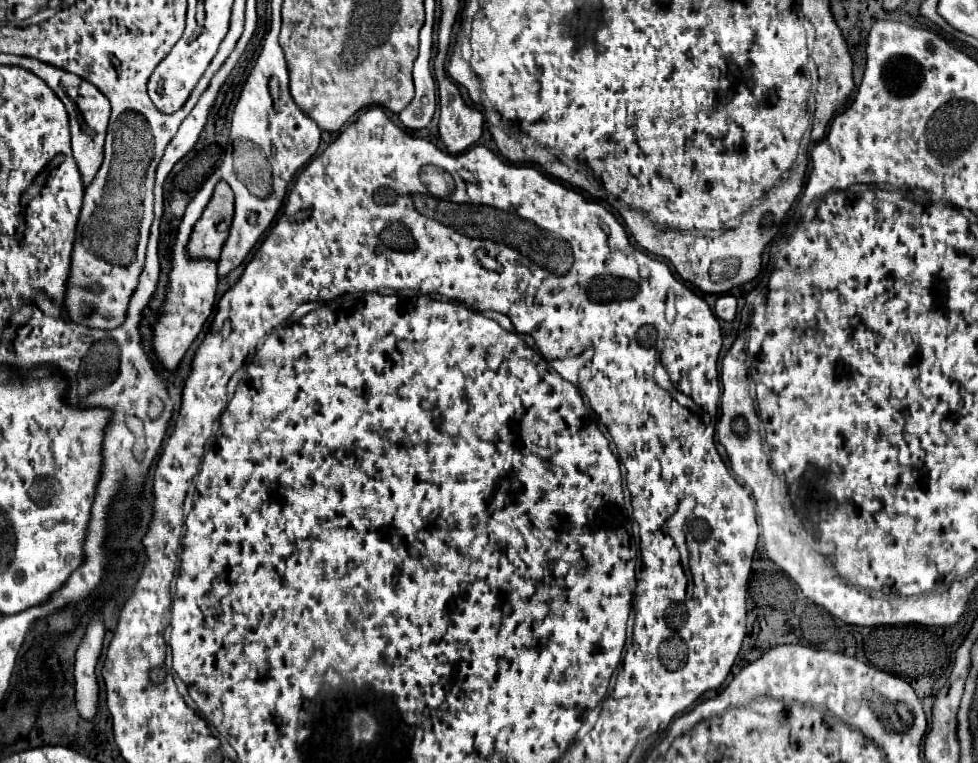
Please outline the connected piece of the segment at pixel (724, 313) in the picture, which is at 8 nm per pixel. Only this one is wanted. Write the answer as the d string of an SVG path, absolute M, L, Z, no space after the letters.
M721 295L715 303L715 313L723 321L733 321L737 313L737 299L733 295Z

